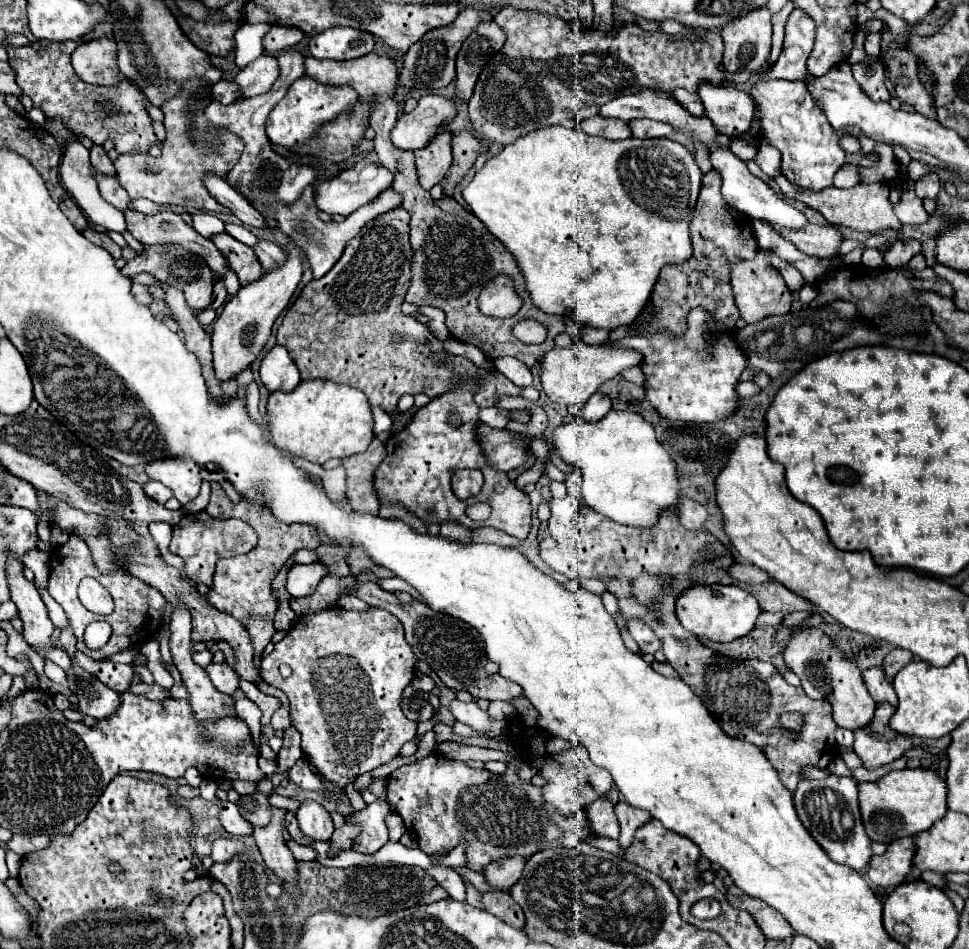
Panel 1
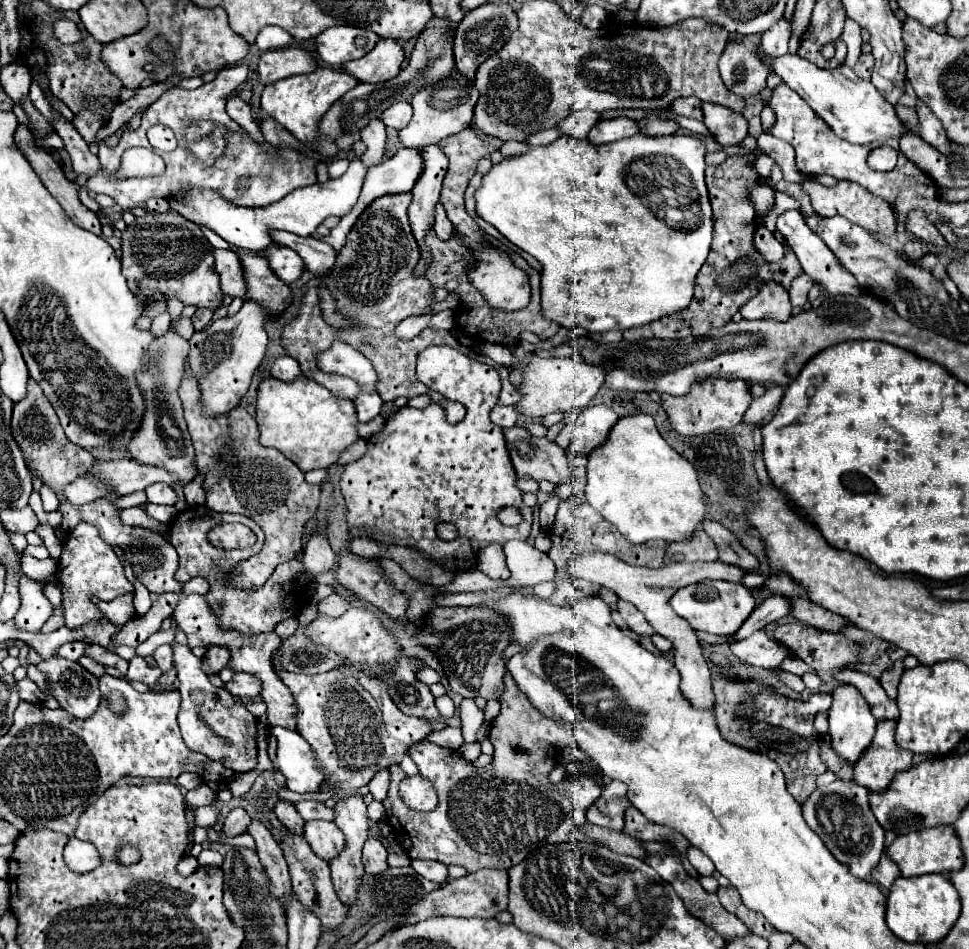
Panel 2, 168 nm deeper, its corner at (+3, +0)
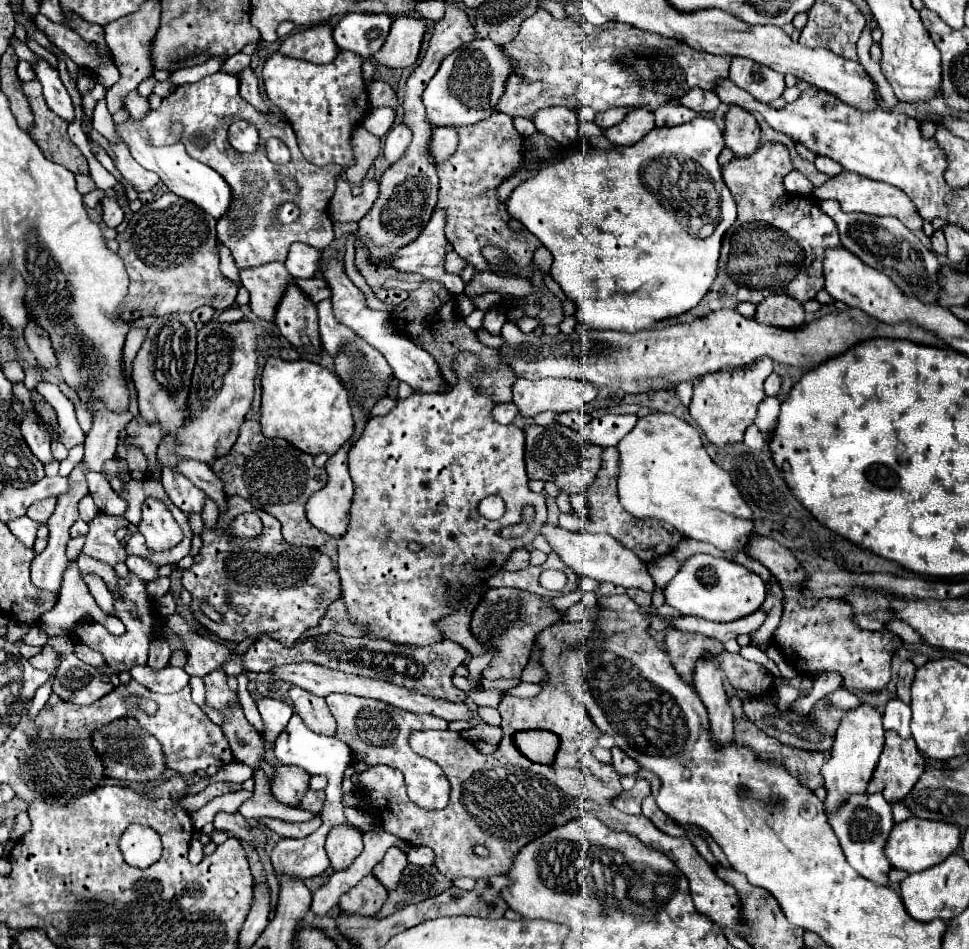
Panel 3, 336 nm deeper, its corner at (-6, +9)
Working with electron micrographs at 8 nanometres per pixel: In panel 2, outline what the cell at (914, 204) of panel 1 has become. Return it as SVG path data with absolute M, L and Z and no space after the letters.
M913 209L907 213L905 229L915 235L921 241L931 241L933 245L945 245L943 235L937 231L937 227L929 221L927 213L923 209Z

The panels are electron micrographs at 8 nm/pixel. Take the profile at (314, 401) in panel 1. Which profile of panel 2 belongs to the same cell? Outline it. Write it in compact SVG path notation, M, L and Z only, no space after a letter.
M299 375L291 383L283 383L279 379L263 379L257 393L257 423L261 429L261 445L279 449L287 459L291 459L301 471L331 467L343 451L347 451L357 439L357 413L355 403L351 399L341 399L333 395L327 387L319 385L315 379L307 379Z

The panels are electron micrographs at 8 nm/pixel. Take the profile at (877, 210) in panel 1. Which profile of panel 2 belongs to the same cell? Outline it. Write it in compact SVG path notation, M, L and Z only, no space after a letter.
M807 179L807 181L801 183L801 189L809 195L811 205L813 205L817 215L823 215L823 217L841 215L841 217L849 219L851 223L867 229L869 233L879 233L879 235L887 235L887 237L891 237L895 233L895 215L893 215L891 203L873 195L871 191L867 191L861 185L855 185L855 183L849 183L849 181L837 181L835 187L825 187L817 181Z

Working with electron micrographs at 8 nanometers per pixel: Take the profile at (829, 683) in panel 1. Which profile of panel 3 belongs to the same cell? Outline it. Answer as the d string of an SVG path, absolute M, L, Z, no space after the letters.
M862 704L860 708L850 710L836 732L834 746L832 746L832 756L830 760L822 766L822 776L824 776L824 788L826 788L826 800L824 800L824 810L826 814L838 812L840 806L852 796L852 794L864 794L868 788L868 782L872 778L872 772L876 768L876 762L882 754L884 746L884 728L882 728L882 716L876 708Z

